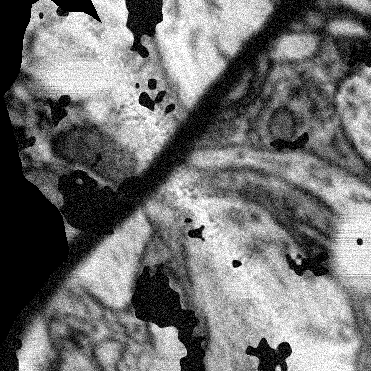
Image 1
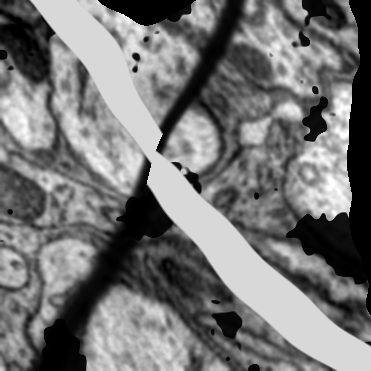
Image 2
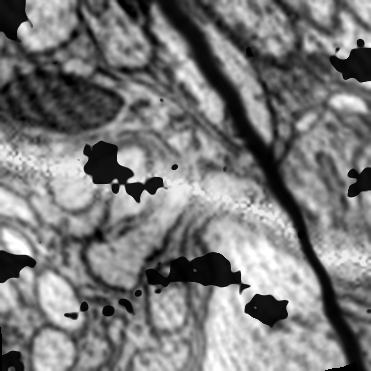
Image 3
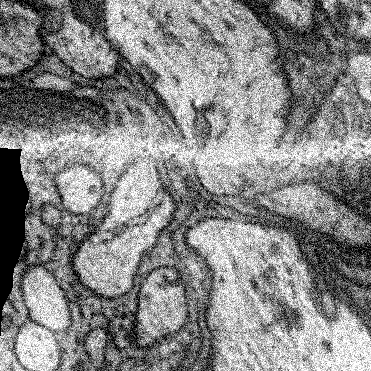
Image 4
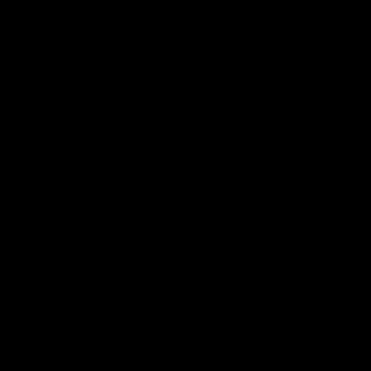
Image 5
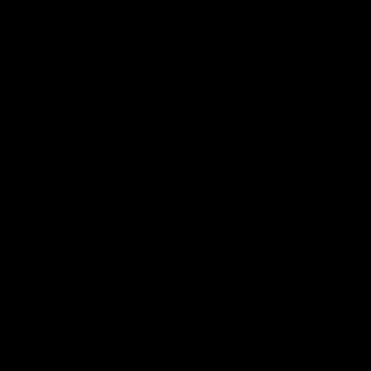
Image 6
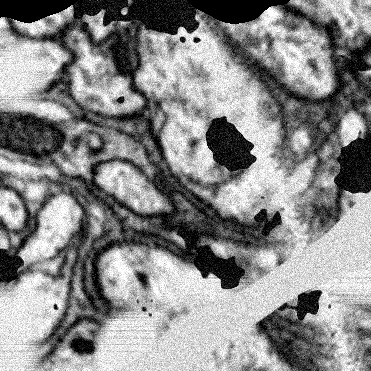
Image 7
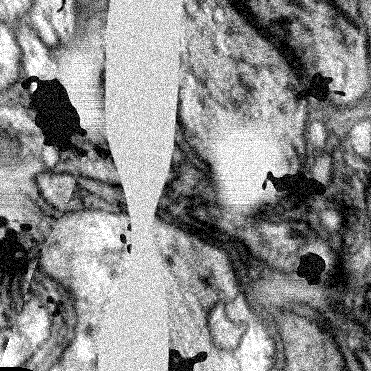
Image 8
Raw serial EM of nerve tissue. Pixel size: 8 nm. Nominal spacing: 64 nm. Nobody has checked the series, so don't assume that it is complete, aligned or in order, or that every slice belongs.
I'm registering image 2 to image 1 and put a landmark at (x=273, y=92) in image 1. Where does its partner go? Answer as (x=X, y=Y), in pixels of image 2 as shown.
(x=227, y=172)

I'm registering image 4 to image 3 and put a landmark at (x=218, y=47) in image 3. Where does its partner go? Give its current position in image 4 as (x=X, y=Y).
(x=226, y=6)

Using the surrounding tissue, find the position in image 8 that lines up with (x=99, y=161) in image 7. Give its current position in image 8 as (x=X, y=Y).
(x=55, y=178)

